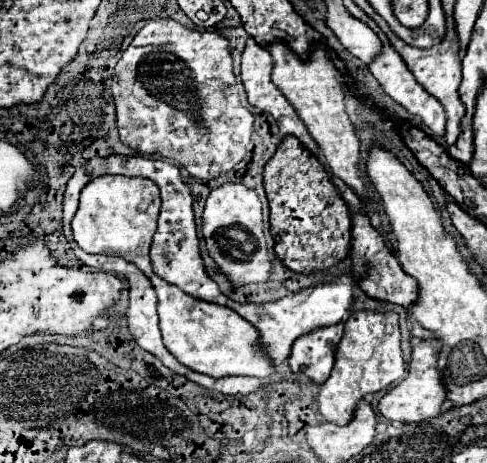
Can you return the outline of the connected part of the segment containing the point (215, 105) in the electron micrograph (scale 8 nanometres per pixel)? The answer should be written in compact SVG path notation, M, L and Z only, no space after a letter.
M156 20L146 24L132 40L132 44L126 48L122 60L116 66L116 74L112 80L112 94L114 94L114 102L116 102L116 118L118 118L118 130L120 130L120 140L130 146L136 152L142 154L158 154L162 158L172 160L174 164L186 168L190 172L190 176L200 178L200 180L212 180L218 178L226 172L230 172L248 152L248 144L250 144L250 134L252 134L252 126L254 126L254 114L250 110L246 110L240 104L238 98L238 90L236 90L236 78L232 72L232 54L228 48L228 40L220 34L220 32L196 32L196 30L188 30L182 24L178 24L176 20Z

